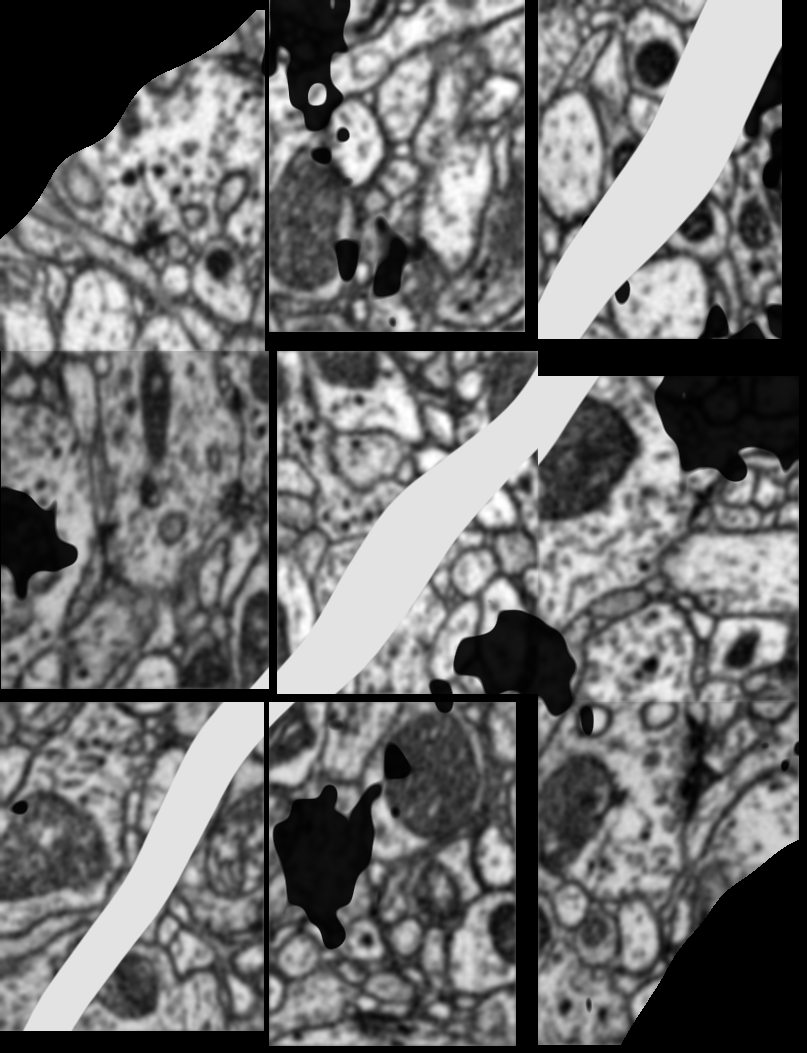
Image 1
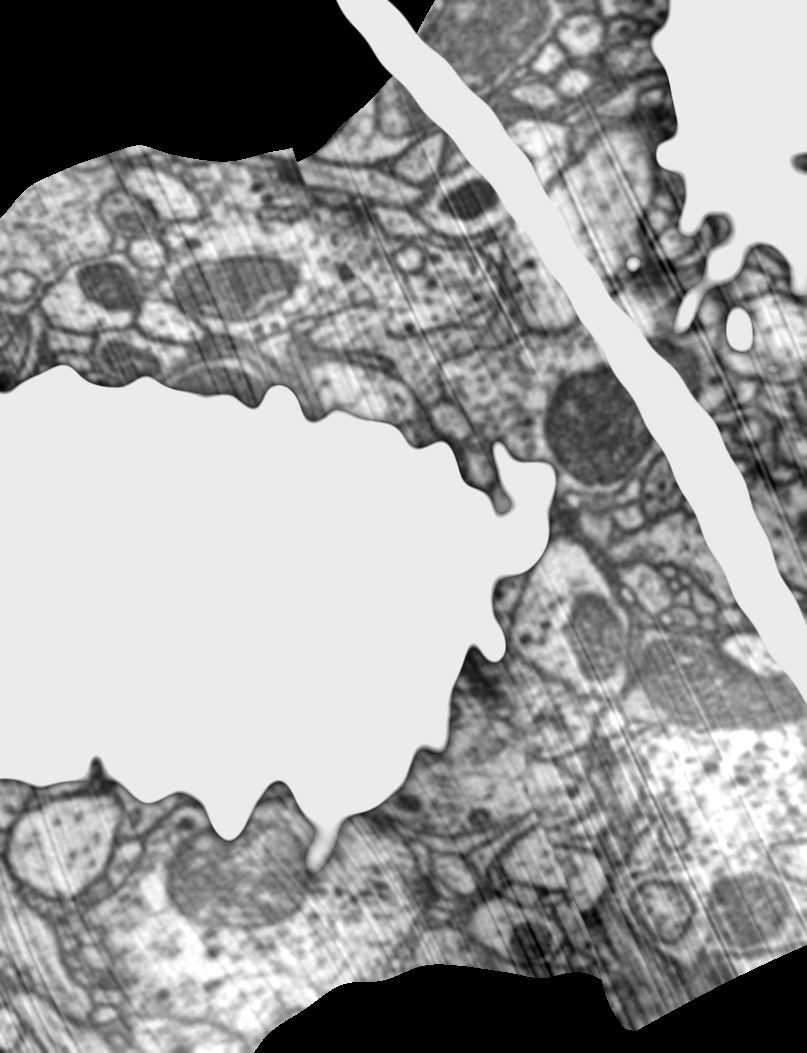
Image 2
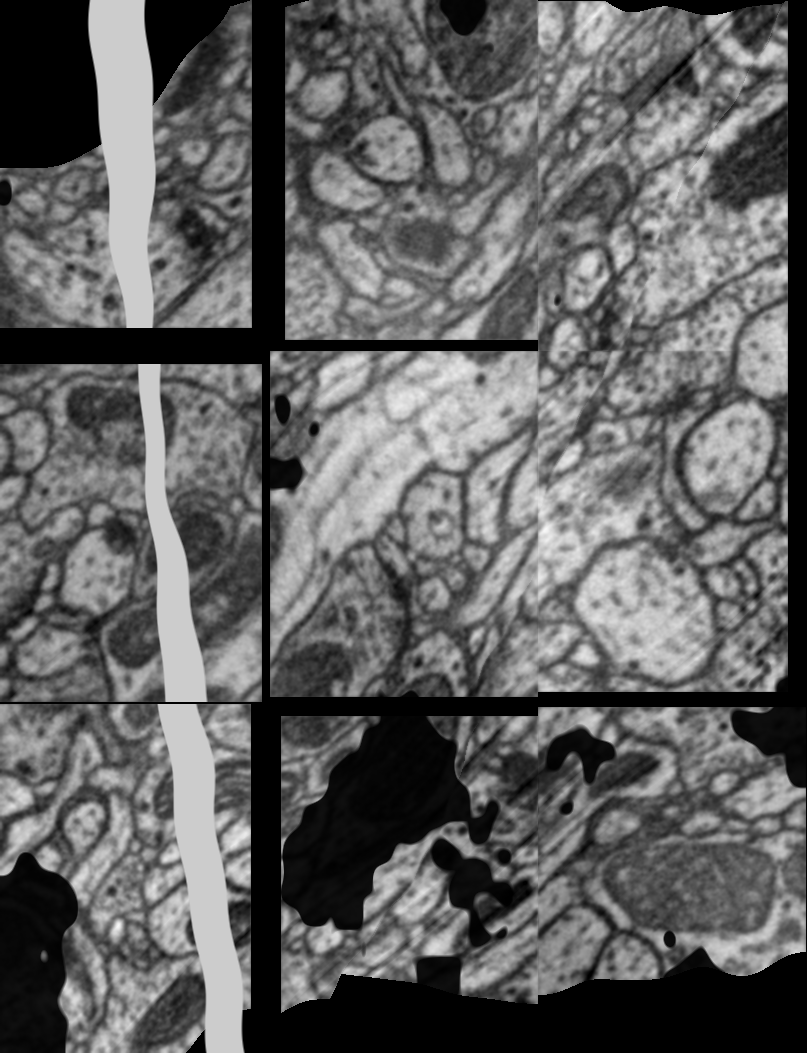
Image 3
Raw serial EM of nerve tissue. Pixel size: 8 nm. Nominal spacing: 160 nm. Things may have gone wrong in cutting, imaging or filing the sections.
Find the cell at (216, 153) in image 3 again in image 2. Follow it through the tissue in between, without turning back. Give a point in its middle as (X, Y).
(457, 873)

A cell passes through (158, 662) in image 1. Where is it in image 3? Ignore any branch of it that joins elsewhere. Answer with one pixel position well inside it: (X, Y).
(100, 572)

